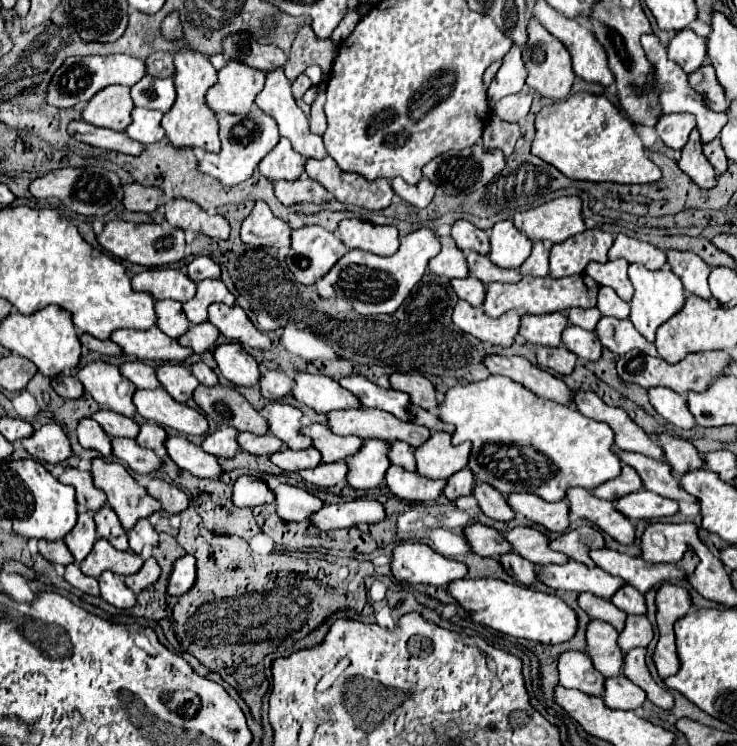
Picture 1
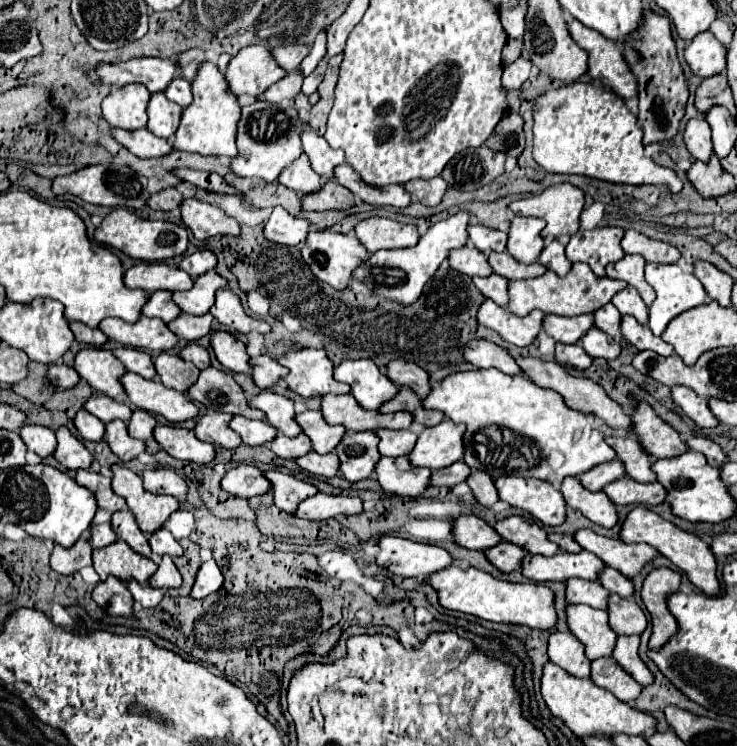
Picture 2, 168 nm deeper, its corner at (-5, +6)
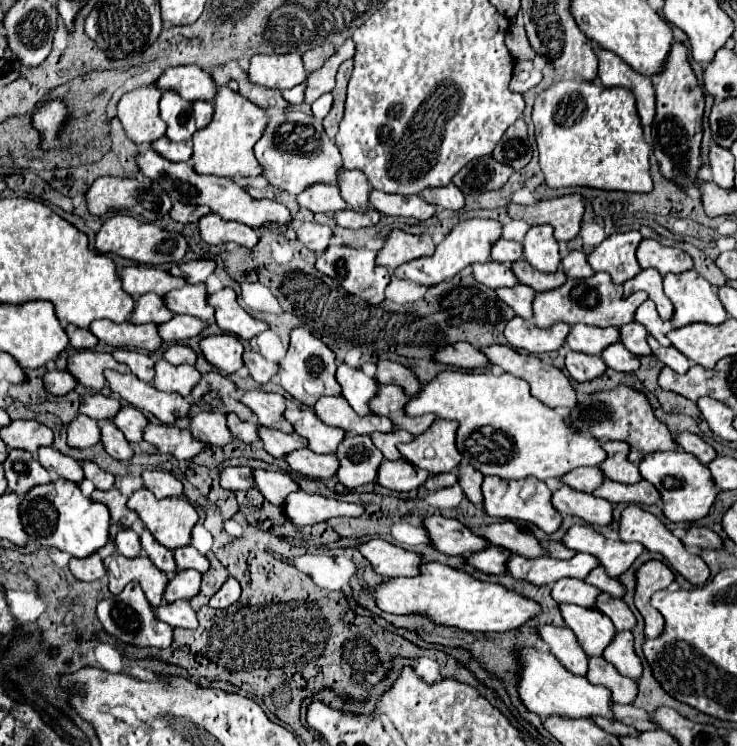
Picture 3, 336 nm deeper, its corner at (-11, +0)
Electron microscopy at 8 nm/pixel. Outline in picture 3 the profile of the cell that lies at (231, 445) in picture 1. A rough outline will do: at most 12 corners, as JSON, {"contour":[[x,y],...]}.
{"contour":[[199,413],[191,419],[195,439],[225,447],[233,441],[227,417]]}

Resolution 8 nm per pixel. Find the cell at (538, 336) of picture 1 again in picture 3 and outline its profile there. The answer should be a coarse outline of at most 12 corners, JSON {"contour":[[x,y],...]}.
{"contour":[[571,325],[567,347],[599,355],[619,341],[615,327]]}

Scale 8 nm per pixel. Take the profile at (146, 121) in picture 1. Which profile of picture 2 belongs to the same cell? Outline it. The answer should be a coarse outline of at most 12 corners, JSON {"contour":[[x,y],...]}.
{"contour":[[163,93],[151,95],[147,129],[171,137],[181,107]]}

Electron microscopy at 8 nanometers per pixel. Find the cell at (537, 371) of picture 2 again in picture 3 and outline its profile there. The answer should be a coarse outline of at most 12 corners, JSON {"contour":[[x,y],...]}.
{"contour":[[505,345],[483,347],[493,365],[527,381],[549,407],[575,409],[577,391],[551,363]]}

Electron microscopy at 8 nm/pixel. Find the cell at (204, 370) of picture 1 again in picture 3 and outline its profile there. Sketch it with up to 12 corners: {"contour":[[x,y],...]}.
{"contour":[[171,345],[163,357],[173,365],[195,365],[197,353]]}

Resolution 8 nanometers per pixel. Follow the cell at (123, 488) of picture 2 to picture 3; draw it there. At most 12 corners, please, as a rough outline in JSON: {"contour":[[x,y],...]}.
{"contour":[[141,487],[127,507],[163,547],[189,545],[197,511]]}

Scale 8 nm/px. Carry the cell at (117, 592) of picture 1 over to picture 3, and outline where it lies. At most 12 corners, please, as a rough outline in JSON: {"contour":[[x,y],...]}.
{"contour":[[187,601],[151,607],[171,627],[197,627]]}

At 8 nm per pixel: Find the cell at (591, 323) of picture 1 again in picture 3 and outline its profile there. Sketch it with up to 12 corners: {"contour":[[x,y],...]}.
{"contour":[[633,323],[623,325],[621,343],[635,355],[651,353],[645,341],[647,329]]}

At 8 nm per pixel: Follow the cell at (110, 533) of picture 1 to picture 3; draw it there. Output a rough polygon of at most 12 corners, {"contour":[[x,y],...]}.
{"contour":[[149,529],[139,533],[141,551],[165,573],[177,571],[171,549],[161,547]]}

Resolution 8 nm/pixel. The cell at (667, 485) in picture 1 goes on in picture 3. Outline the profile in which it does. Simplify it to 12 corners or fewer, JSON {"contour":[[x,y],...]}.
{"contour":[[607,441],[605,463],[607,479],[639,483],[639,467],[627,459],[629,443]]}

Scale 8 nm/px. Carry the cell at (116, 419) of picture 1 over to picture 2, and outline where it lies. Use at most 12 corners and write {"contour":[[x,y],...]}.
{"contour":[[91,395],[85,405],[103,423],[127,421],[131,409],[107,395]]}

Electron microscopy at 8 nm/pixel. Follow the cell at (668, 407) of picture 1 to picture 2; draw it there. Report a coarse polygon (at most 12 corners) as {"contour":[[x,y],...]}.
{"contour":[[673,387],[675,403],[699,425],[717,427],[707,399]]}

